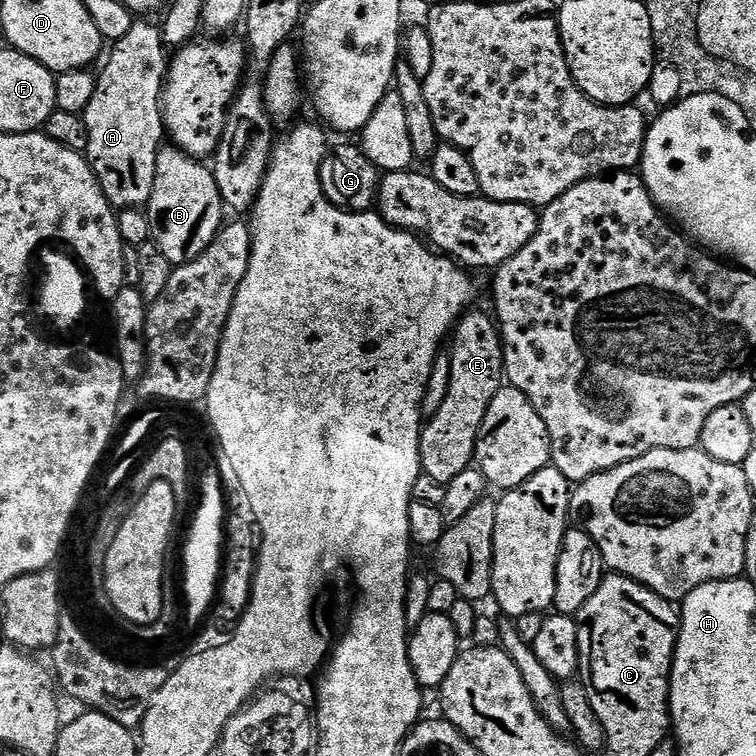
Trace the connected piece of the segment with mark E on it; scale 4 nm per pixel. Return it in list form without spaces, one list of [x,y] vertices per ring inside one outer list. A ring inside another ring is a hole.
[[[472,312],[461,315],[451,337],[449,390],[445,401],[436,414],[423,425],[420,433],[420,467],[423,475],[428,476],[439,486],[447,486],[451,480],[458,478],[467,468],[473,467],[476,454],[476,439],[480,433],[482,422],[486,418],[486,410],[490,410],[490,402],[494,394],[498,394],[505,383],[504,375],[504,342],[497,321],[484,312]]]

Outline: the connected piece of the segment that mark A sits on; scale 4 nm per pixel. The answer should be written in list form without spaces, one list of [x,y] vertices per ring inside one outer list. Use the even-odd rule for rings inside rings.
[[[133,23],[130,34],[115,41],[111,48],[108,61],[107,56],[103,61],[104,69],[98,72],[94,98],[90,98],[90,106],[86,106],[82,117],[88,131],[86,155],[113,208],[123,210],[147,205],[154,190],[157,154],[166,136],[162,97],[170,60],[167,55],[164,57],[166,45],[157,25],[155,28],[152,24]]]

